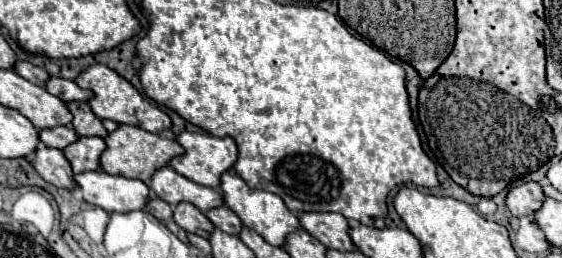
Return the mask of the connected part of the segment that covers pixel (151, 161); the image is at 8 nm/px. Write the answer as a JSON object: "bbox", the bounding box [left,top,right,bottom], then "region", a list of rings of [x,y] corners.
{"bbox":[101,124,185,184],"region":[[[121,124],[115,132],[111,132],[105,138],[105,142],[107,142],[107,148],[101,154],[101,168],[107,174],[119,174],[119,176],[125,176],[125,178],[139,178],[145,184],[149,184],[151,176],[159,168],[167,166],[171,162],[171,158],[185,154],[185,150],[175,140],[161,138],[159,134],[151,134],[143,128],[127,126],[127,124]]]}

